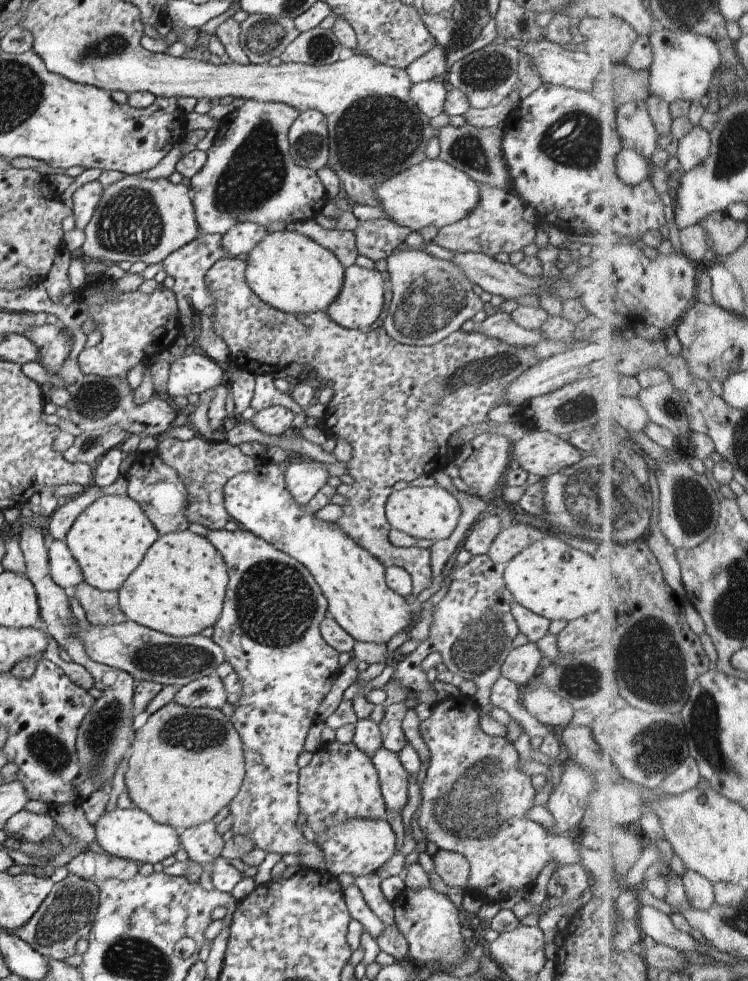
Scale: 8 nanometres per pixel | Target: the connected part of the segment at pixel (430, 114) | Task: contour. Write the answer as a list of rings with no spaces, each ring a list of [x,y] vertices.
[[[429,80],[412,84],[409,97],[426,118],[432,119],[444,112],[444,102],[449,89],[450,86],[445,82]]]

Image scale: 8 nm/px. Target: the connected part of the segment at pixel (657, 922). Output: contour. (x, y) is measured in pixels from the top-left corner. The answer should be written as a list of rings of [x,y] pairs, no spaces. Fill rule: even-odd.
[[[642,906],[639,935],[651,935],[658,944],[664,943],[680,950],[696,952],[700,948],[700,942],[691,933],[680,930],[670,915],[658,910],[656,906]]]

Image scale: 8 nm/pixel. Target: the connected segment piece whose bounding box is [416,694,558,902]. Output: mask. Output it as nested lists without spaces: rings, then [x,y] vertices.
[[[462,694],[457,697],[449,697],[446,700],[435,702],[432,709],[432,716],[419,724],[419,731],[426,746],[428,746],[428,750],[430,750],[430,764],[428,764],[426,777],[424,778],[424,782],[422,782],[422,804],[420,804],[418,816],[416,816],[416,822],[418,822],[418,826],[420,826],[420,829],[426,836],[426,840],[432,842],[432,844],[436,844],[439,850],[460,853],[468,860],[471,871],[466,892],[470,892],[471,895],[479,899],[485,899],[487,902],[500,902],[513,891],[530,890],[546,864],[552,861],[550,860],[552,858],[552,850],[550,848],[558,848],[558,844],[554,844],[557,837],[550,836],[536,820],[531,820],[524,816],[524,813],[533,807],[533,799],[537,792],[533,785],[530,786],[530,776],[521,773],[520,768],[518,768],[519,755],[514,745],[506,737],[492,737],[486,734],[480,728],[480,715],[478,714],[478,710],[476,710],[474,701]]]

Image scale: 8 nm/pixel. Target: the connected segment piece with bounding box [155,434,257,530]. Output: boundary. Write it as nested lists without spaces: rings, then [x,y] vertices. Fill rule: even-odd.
[[[196,434],[192,439],[181,441],[177,438],[165,438],[158,444],[155,453],[168,464],[176,468],[180,478],[188,488],[188,508],[186,516],[190,523],[196,522],[211,530],[223,529],[231,520],[225,506],[225,484],[240,472],[252,472],[256,466],[256,459],[244,455],[238,445],[234,446],[228,441],[209,442]]]

